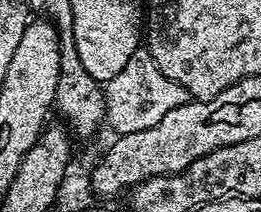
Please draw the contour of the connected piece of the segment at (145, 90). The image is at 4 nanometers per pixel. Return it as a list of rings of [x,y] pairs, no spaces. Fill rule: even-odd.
[[[140,46],[128,58],[124,70],[116,74],[116,78],[105,81],[104,91],[106,94],[106,119],[105,123],[109,125],[118,136],[124,134],[136,134],[136,130],[148,130],[148,126],[156,126],[164,114],[176,110],[176,106],[184,106],[190,103],[192,97],[180,82],[172,82],[156,66],[152,58],[150,49]]]

